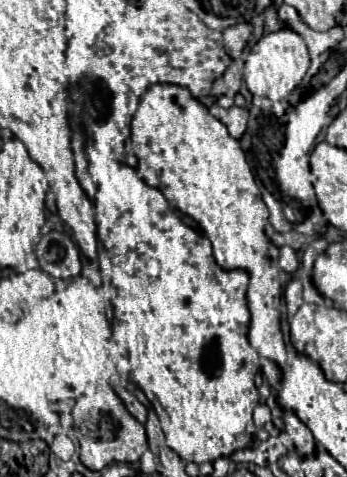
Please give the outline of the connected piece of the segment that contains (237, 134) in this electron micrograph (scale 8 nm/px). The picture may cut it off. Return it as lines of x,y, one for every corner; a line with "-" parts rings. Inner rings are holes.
233,106
231,110
227,110
225,128
229,130
229,136
239,140
245,134
245,130
247,130
247,120
249,120
249,112
245,108

